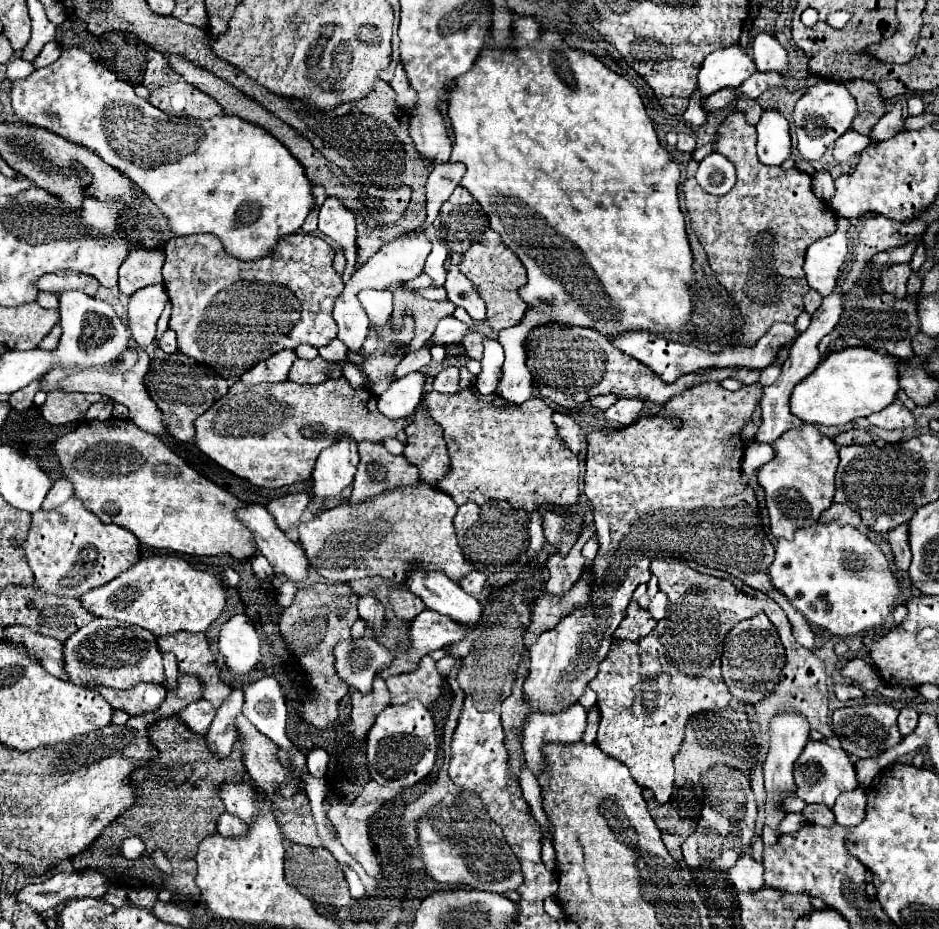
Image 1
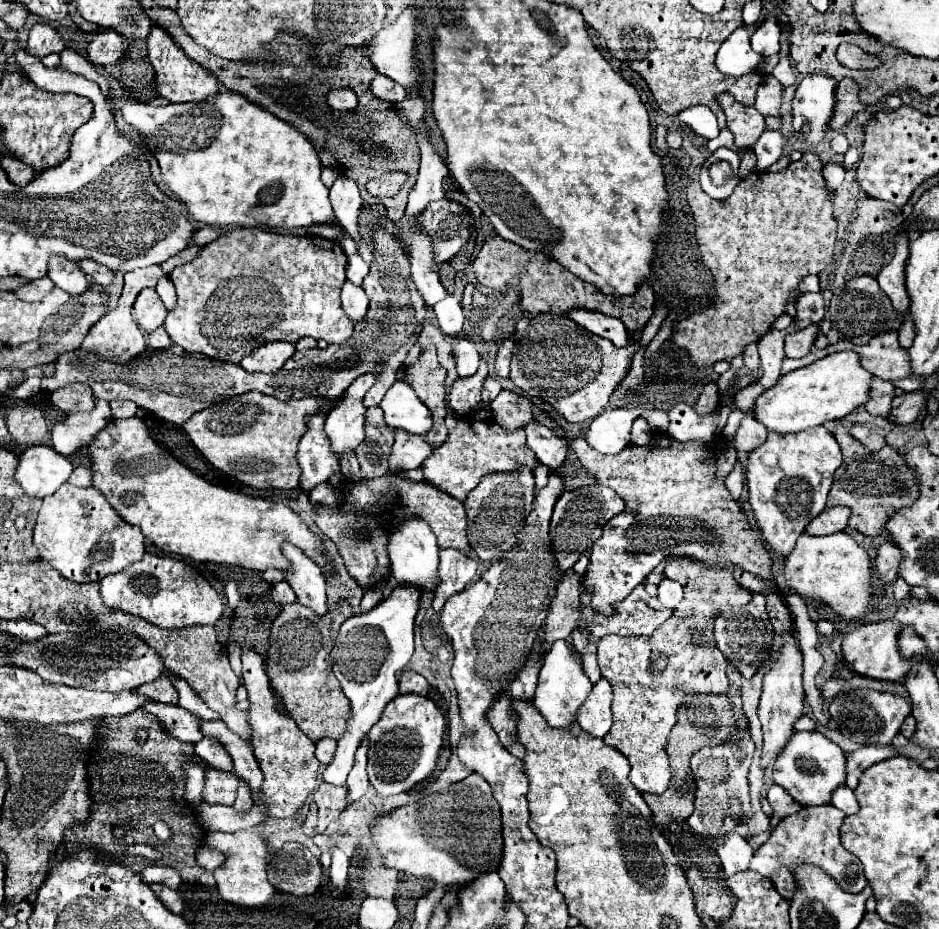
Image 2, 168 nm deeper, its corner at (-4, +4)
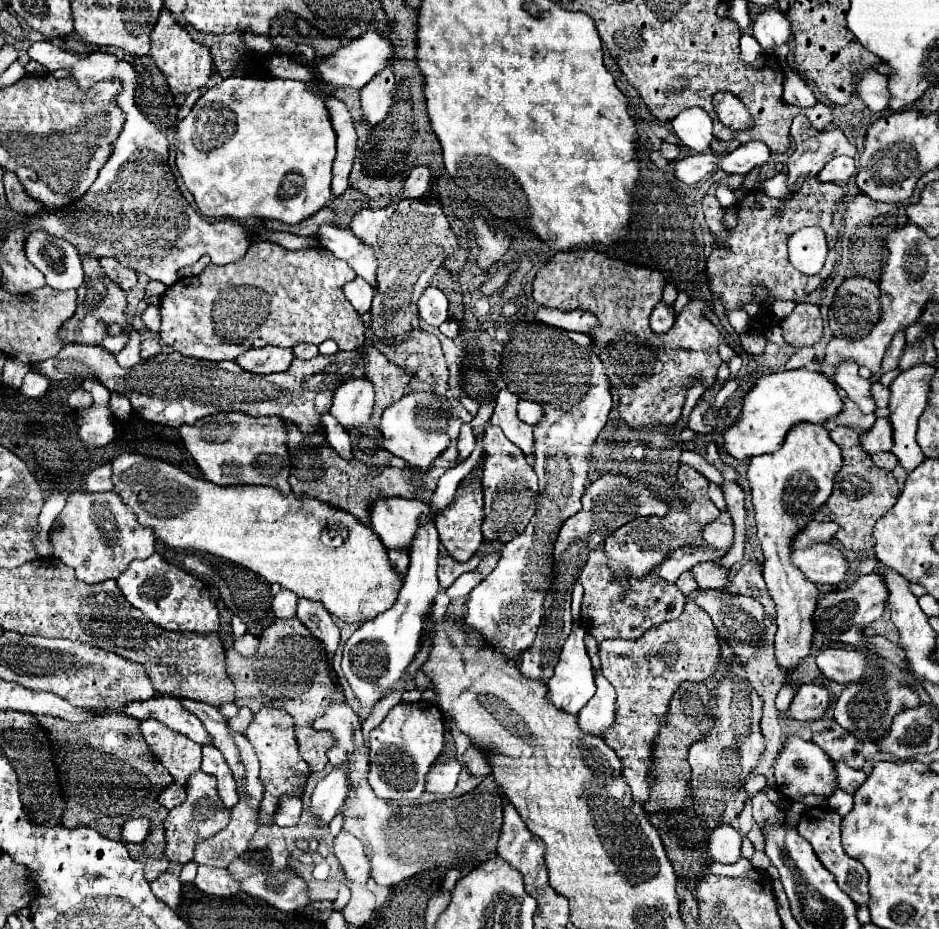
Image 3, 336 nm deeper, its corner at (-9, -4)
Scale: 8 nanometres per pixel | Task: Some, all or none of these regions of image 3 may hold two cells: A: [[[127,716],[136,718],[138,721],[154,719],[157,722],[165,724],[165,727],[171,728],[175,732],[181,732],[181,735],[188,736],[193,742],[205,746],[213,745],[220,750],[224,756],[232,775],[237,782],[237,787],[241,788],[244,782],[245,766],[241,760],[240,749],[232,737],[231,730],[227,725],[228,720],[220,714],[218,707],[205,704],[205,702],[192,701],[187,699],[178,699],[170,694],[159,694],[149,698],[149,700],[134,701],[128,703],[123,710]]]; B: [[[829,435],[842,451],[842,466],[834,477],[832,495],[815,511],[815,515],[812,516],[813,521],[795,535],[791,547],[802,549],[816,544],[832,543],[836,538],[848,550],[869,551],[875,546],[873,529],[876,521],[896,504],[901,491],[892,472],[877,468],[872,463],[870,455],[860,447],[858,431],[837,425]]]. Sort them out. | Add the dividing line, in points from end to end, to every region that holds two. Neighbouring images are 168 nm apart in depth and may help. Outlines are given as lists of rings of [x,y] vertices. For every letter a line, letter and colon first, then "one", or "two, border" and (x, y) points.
A: two, border (182, 699), (181, 704), (199, 719), (212, 744)
B: two, border (813, 521), (833, 521), (838, 527), (835, 531), (835, 537)

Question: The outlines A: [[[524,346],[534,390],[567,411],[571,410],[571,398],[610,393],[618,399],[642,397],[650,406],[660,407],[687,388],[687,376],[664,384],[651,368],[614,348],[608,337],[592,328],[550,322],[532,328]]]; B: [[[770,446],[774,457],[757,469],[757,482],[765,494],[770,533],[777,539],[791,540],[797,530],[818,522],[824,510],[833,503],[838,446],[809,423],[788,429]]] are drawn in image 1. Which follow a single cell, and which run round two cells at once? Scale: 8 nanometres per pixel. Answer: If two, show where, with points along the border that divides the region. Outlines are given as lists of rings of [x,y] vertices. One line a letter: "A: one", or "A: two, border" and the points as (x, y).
A: one
B: one

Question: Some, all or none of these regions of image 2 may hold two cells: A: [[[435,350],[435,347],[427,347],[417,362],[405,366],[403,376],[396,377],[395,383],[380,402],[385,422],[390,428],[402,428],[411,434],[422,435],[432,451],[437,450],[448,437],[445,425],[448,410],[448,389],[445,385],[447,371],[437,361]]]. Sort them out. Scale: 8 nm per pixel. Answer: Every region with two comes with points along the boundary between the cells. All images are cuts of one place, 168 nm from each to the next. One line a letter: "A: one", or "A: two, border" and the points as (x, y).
A: two, border (403, 376), (422, 401), (431, 417), (430, 428), (422, 435)

